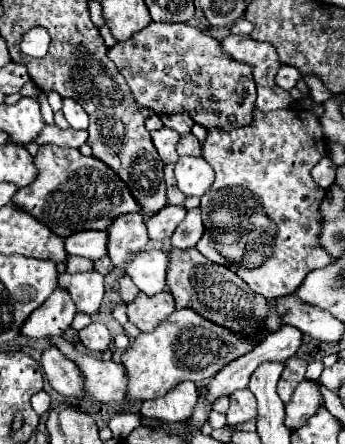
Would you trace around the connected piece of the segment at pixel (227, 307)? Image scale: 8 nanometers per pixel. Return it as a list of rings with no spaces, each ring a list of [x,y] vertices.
[[[195,247],[193,249],[171,249],[169,251],[169,269],[167,269],[167,285],[171,295],[175,297],[177,309],[191,307],[201,313],[205,319],[225,325],[229,329],[237,329],[239,333],[255,333],[257,325],[261,325],[261,313],[265,313],[267,299],[253,293],[245,281],[241,281],[233,271],[205,259]]]

